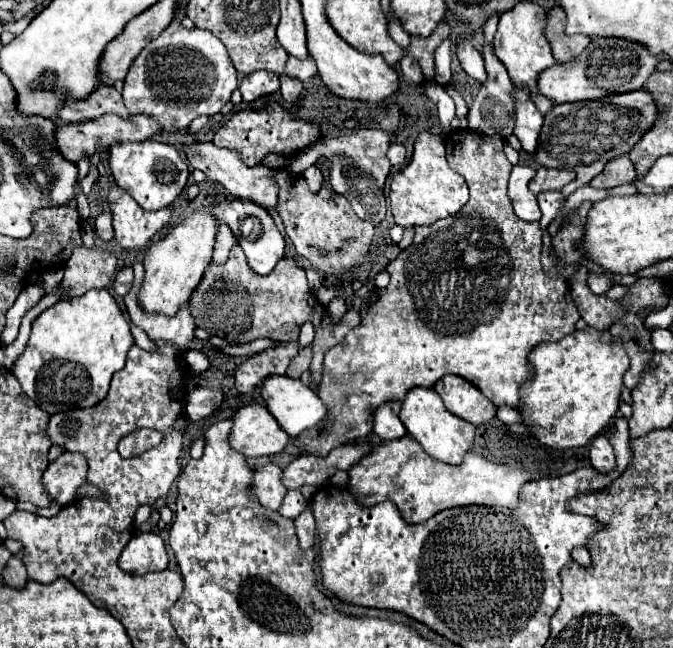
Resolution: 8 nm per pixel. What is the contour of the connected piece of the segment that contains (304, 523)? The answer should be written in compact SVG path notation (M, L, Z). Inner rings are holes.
M305 508L305 512L301 512L295 518L295 534L297 534L301 550L309 550L315 546L315 520L309 508Z

